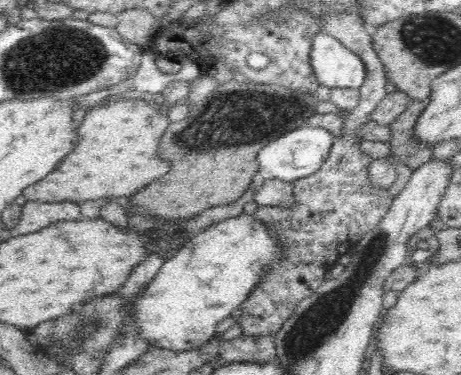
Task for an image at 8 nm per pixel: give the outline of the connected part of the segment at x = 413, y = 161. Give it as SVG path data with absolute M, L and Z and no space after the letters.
M428 99L414 100L407 110L389 125L392 130L392 140L389 144L393 153L389 156L410 167L413 172L422 164L429 162L433 156L433 145L420 144L414 138L414 127L424 108L428 106L428 101Z

